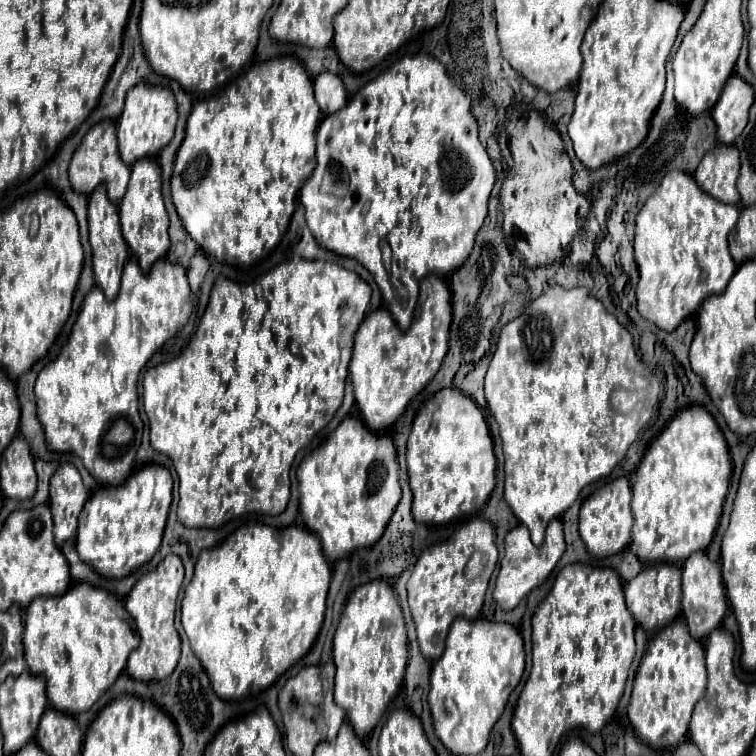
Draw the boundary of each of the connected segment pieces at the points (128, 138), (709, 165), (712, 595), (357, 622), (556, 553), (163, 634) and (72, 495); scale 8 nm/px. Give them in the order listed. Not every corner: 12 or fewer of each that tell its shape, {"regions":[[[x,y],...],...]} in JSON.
{"regions":[[[137,83],[117,121],[121,159],[131,165],[171,141],[173,91]],[[719,143],[695,181],[723,203],[739,203],[739,151]],[[705,551],[683,567],[683,615],[695,639],[727,611],[719,563]],[[389,581],[355,587],[333,637],[335,701],[361,739],[401,687]],[[563,523],[535,547],[527,527],[505,537],[495,601],[515,609],[565,553]],[[175,553],[141,577],[125,607],[141,645],[133,679],[171,675],[181,653],[173,627],[183,585]],[[75,465],[53,473],[49,495],[55,541],[77,533],[89,497]]]}

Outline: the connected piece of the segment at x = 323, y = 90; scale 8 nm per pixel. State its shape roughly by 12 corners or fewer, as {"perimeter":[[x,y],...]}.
{"perimeter":[[335,73],[315,77],[315,99],[325,115],[347,105]]}

